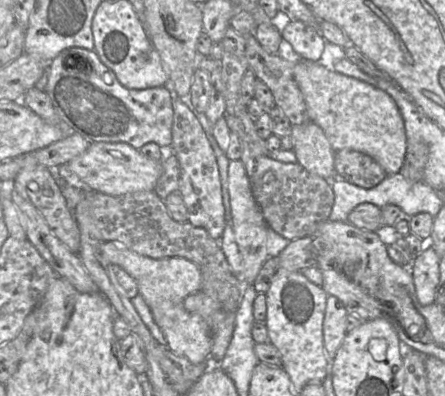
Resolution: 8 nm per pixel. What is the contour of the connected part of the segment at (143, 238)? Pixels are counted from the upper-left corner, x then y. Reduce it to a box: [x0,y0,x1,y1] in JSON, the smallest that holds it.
[73,190,236,365]

